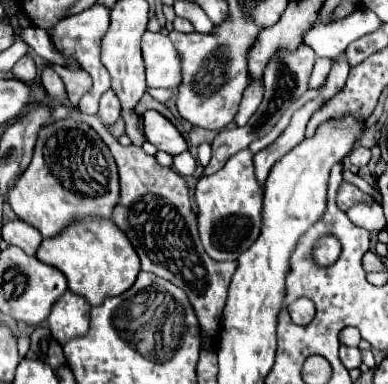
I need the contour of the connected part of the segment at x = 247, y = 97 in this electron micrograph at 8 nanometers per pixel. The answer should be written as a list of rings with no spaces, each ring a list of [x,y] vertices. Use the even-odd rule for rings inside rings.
[[[250,79],[248,87],[246,87],[246,91],[244,91],[244,97],[242,97],[240,109],[238,109],[236,117],[234,117],[234,121],[236,121],[238,125],[244,125],[244,123],[250,119],[250,115],[258,109],[258,105],[260,105],[260,101],[262,101],[262,93],[264,93],[262,83]]]

